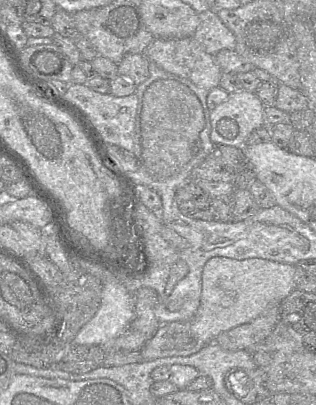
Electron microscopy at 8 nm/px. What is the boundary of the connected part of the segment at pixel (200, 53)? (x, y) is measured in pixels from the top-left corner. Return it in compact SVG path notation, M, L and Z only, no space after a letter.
M193 37L183 39L154 39L147 47L144 55L150 63L156 64L162 70L191 81L197 87L211 90L218 87L222 74L215 57L201 47Z

